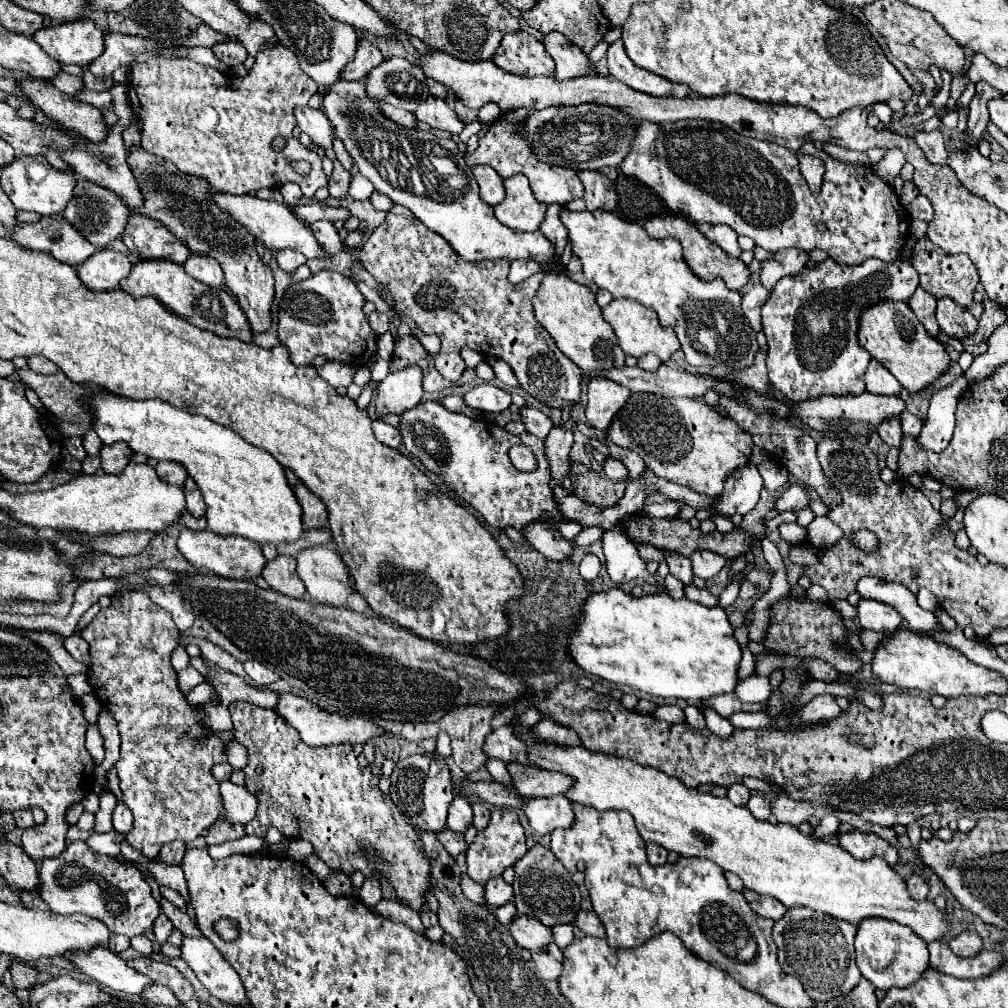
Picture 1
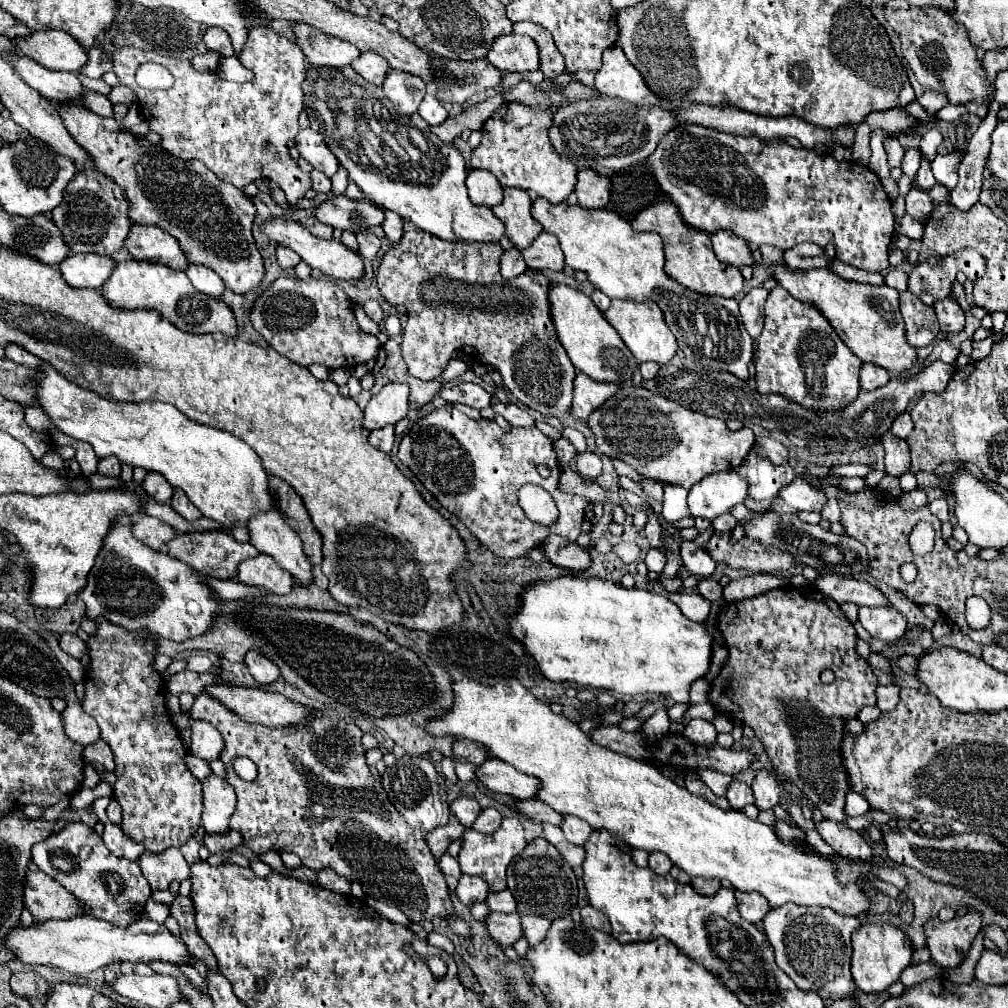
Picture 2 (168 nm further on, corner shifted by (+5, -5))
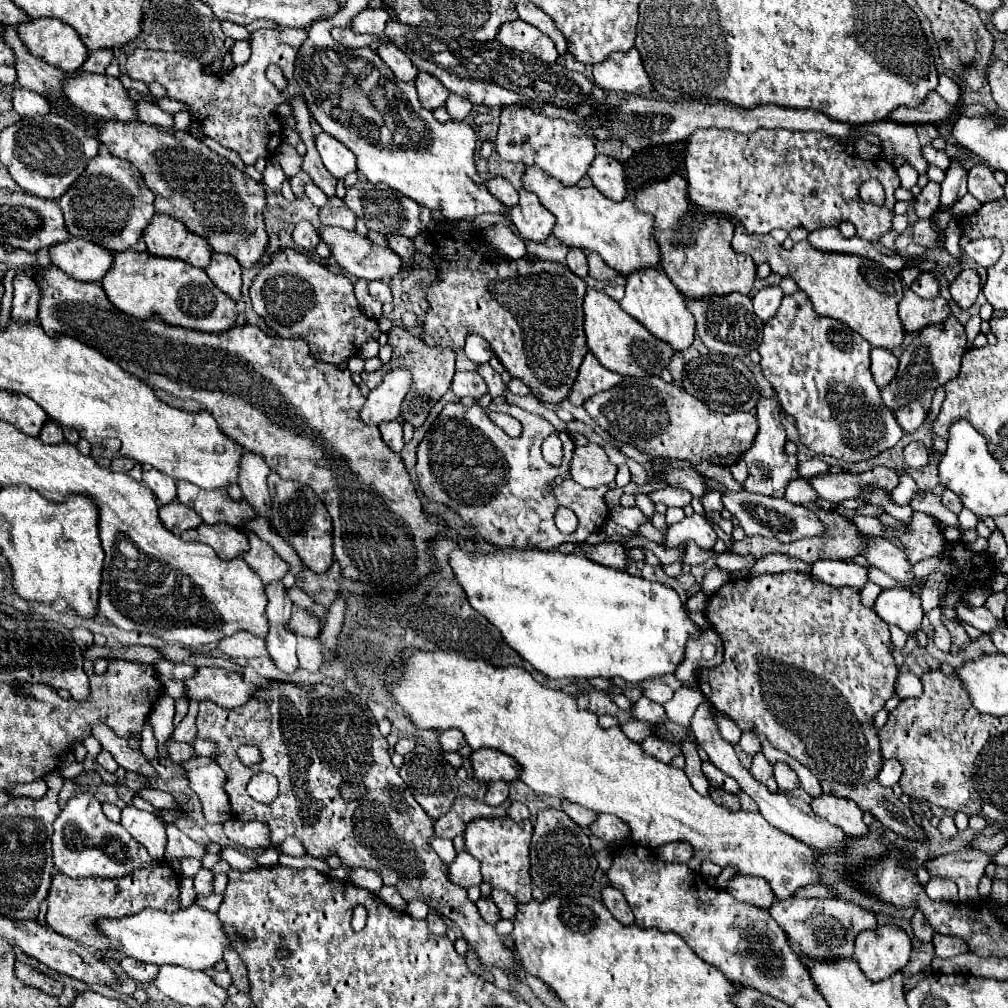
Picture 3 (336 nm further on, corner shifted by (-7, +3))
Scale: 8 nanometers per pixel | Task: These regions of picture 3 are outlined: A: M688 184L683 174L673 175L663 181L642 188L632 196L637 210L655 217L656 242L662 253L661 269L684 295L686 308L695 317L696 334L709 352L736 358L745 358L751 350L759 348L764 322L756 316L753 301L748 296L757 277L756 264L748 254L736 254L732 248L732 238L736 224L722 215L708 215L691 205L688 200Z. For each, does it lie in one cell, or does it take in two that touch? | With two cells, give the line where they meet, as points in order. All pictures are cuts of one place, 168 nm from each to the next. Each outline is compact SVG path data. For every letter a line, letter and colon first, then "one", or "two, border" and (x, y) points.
A: two, border (747, 295), (740, 292), (731, 292), (723, 295), (705, 295), (703, 297), (684, 296)

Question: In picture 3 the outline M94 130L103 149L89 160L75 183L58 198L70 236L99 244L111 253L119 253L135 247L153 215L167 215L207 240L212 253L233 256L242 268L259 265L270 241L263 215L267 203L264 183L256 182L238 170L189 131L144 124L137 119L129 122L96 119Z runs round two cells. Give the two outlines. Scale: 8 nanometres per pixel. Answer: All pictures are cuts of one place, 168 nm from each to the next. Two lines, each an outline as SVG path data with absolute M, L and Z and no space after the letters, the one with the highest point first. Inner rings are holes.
M96 119L95 137L103 150L109 151L123 160L133 164L141 175L146 188L155 195L154 209L156 215L172 216L183 223L188 231L194 232L207 240L212 253L224 253L237 259L242 268L253 268L259 265L264 256L270 236L265 227L263 211L267 203L264 183L256 182L248 174L238 170L227 158L210 150L189 131L176 131L152 124L144 124L137 119L129 122Z
M102 149L95 158L89 160L85 170L75 179L75 183L67 192L58 198L58 203L70 236L99 244L111 253L119 253L134 248L143 236L146 226L150 224L153 215L156 215L154 200L154 193L146 188L139 170L133 164Z

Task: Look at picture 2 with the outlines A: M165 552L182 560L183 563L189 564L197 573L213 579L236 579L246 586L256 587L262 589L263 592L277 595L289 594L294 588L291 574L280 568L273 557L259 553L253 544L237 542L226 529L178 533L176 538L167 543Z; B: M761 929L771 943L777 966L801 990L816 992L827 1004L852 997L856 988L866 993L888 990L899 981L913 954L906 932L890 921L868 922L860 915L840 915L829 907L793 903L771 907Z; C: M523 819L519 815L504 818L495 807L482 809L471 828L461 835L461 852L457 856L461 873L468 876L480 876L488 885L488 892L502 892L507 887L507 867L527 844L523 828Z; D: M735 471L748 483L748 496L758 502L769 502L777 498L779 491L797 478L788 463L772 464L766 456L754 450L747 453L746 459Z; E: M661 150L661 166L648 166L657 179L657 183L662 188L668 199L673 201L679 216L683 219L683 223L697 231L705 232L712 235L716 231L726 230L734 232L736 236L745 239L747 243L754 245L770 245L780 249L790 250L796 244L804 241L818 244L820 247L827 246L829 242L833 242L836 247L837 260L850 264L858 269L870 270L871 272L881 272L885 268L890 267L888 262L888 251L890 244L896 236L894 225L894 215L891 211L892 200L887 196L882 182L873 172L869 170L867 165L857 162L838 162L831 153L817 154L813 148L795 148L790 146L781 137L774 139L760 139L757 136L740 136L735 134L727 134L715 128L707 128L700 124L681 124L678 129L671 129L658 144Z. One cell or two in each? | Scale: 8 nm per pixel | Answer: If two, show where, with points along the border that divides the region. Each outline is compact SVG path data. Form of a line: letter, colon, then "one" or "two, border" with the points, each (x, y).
A: two, border (260, 553), (245, 559), (236, 568), (236, 578)
B: two, border (863, 919), (851, 935), (849, 969), (850, 976), (856, 987)
C: two, border (504, 818), (493, 832), (487, 834), (474, 829), (472, 826)
D: one
E: one

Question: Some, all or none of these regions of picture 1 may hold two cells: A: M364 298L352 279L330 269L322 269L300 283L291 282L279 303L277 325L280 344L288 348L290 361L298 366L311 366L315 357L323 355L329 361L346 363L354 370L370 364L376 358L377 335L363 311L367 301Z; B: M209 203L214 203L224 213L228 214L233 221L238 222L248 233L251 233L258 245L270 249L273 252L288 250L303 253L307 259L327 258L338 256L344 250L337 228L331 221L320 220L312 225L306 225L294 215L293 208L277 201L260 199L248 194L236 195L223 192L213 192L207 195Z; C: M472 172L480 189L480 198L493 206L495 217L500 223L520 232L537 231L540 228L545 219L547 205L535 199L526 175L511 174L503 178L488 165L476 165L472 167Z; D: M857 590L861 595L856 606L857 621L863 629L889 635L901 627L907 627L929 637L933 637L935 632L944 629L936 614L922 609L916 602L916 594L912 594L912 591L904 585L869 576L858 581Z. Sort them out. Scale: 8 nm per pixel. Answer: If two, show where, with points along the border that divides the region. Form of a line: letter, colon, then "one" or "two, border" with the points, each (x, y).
A: one
B: two, border (309, 226), (315, 240), (328, 256)
C: two, border (503, 178), (503, 199), (493, 206)
D: two, border (861, 598), (872, 598), (885, 602), (900, 615), (904, 626)

